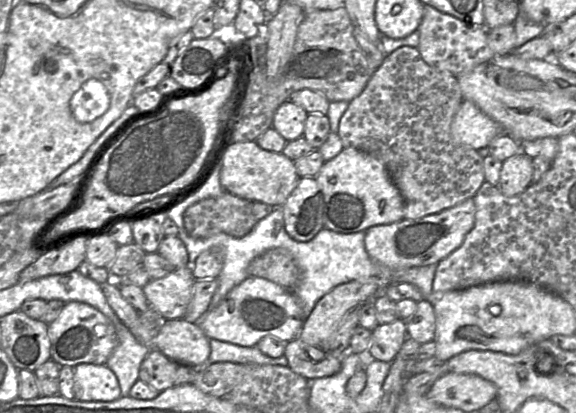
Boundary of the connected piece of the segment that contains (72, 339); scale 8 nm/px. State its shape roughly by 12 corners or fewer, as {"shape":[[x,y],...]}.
{"shape":[[65,303],[48,325],[51,359],[105,365],[117,345],[112,321]]}

